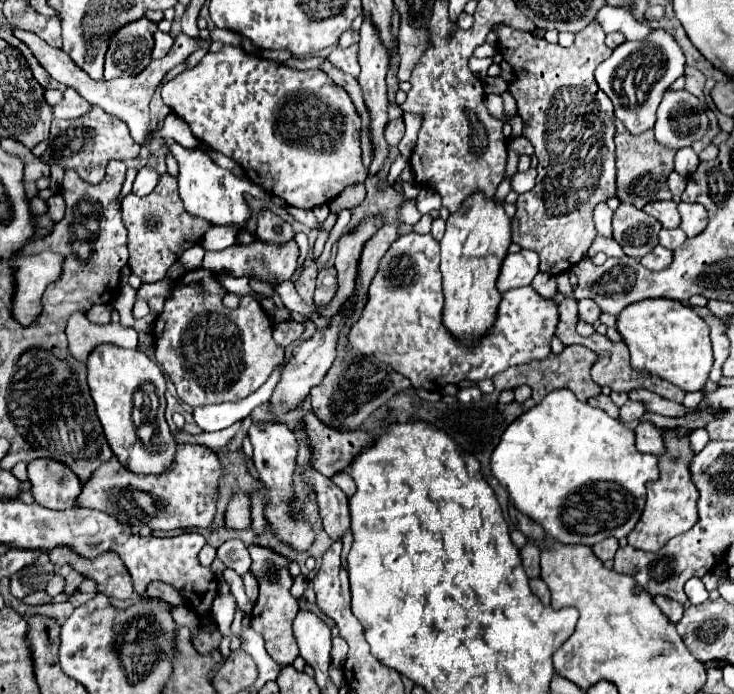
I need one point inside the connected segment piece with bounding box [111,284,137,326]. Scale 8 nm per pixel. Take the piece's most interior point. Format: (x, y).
(125, 299)

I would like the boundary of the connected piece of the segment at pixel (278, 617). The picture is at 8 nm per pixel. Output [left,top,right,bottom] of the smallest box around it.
[249,546,299,666]

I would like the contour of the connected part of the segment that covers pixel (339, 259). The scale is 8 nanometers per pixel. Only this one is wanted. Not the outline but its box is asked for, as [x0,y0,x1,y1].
[319,218,383,318]

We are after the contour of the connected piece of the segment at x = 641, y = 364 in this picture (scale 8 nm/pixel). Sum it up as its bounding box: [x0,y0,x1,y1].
[617,298,713,392]

